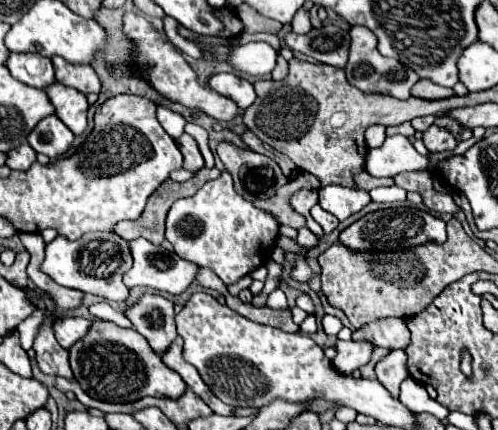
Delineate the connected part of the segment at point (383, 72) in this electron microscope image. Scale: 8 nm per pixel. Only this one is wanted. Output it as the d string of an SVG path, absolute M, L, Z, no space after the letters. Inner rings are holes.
M350 27L348 35L350 35L350 55L348 55L348 63L344 67L348 83L362 89L364 93L382 93L382 95L390 95L396 99L408 99L412 85L420 77L412 69L408 69L406 65L400 65L400 61L390 59L390 57L382 57L376 49L378 39L376 39L376 35L370 33L370 29Z

